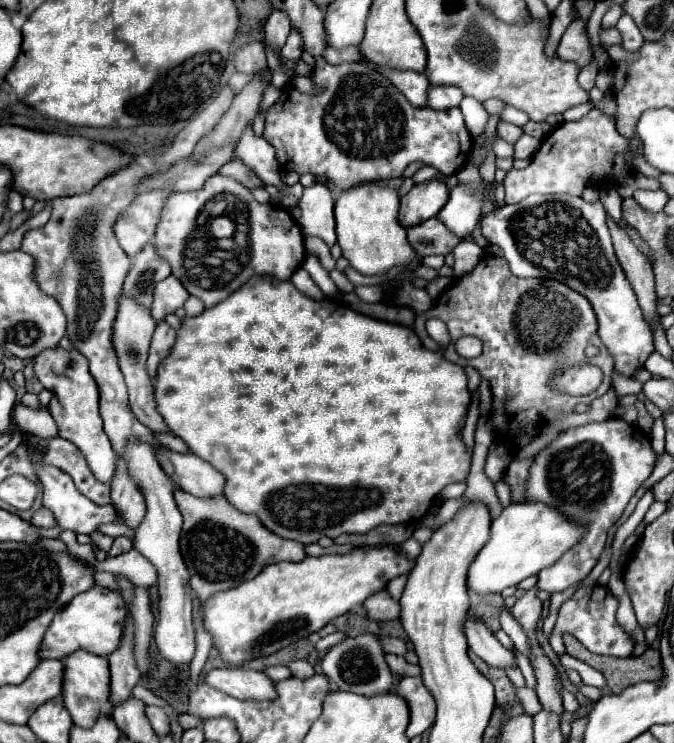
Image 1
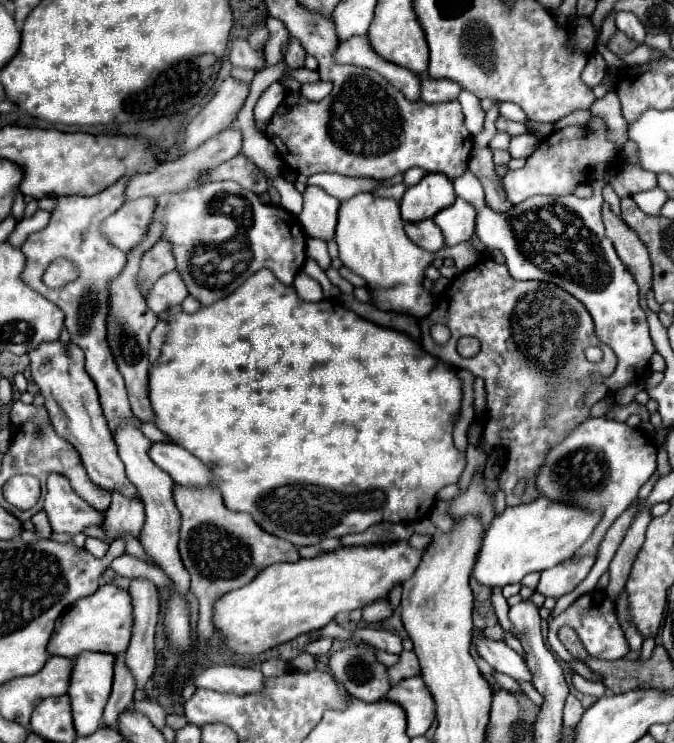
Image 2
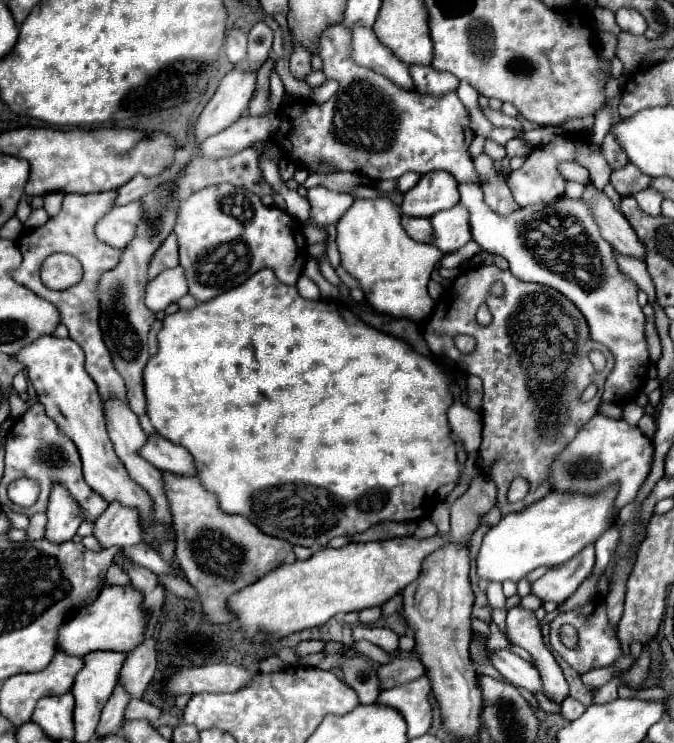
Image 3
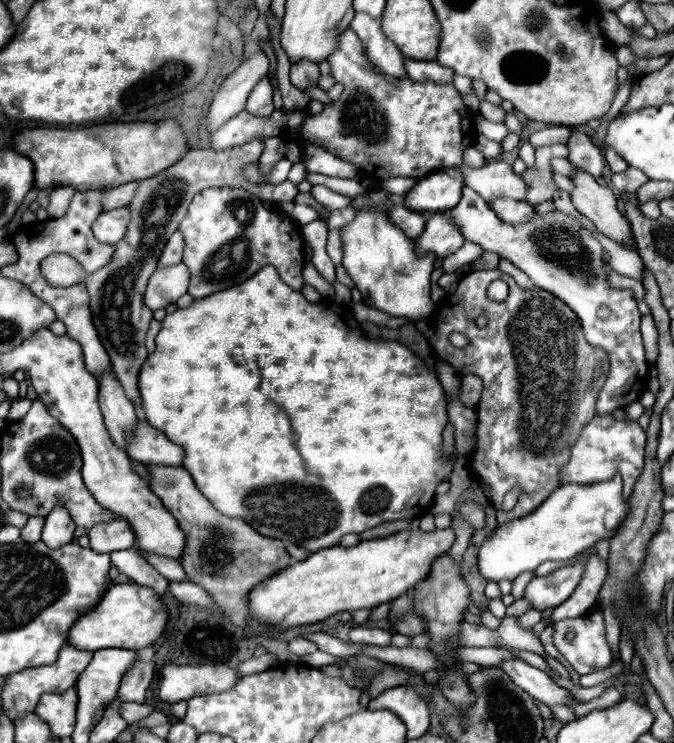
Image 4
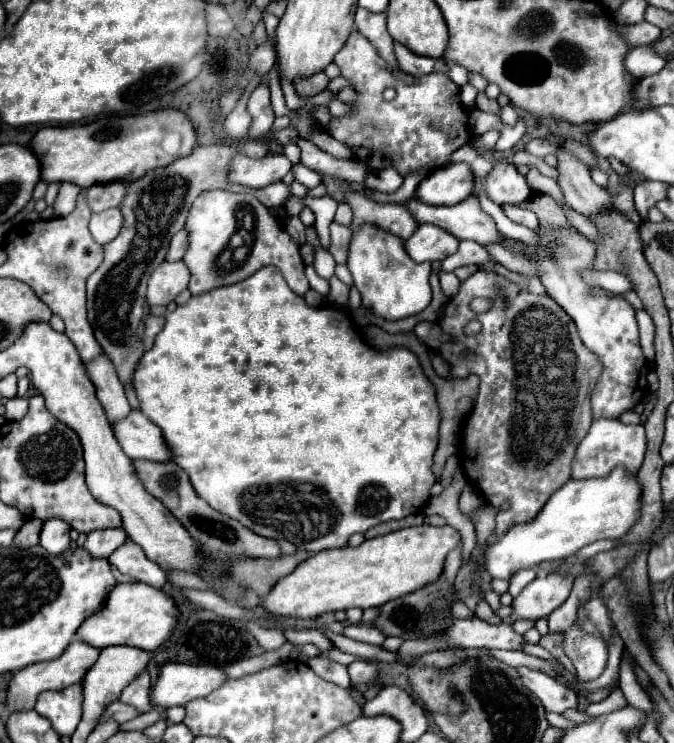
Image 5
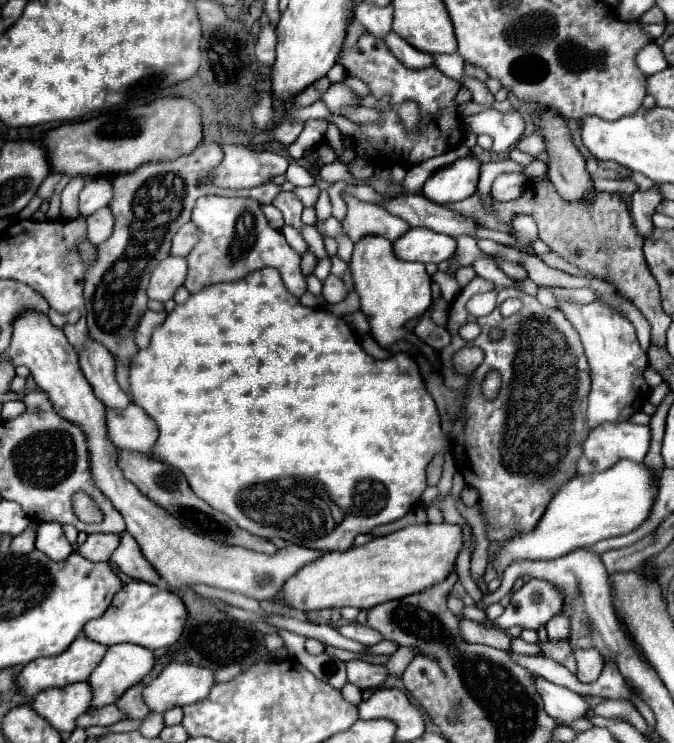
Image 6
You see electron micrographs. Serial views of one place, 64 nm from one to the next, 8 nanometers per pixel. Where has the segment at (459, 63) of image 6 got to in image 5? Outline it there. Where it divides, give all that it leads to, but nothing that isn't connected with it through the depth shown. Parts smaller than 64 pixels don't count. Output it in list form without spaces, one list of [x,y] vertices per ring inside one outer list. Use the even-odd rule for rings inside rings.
[[[448,64],[448,66],[450,66],[448,78],[450,78],[458,88],[466,86],[466,84],[468,84],[468,72],[464,72],[460,66],[454,66],[454,64]]]

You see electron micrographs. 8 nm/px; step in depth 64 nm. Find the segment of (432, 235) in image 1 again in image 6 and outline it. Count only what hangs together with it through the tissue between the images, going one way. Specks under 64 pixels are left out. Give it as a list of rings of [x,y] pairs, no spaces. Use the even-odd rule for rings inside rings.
[[[342,194],[342,198],[348,204],[348,216],[342,226],[352,242],[360,240],[360,236],[366,234],[378,234],[388,240],[398,240],[410,230],[410,224],[406,220],[402,220],[400,216],[392,216],[380,204],[362,202],[350,194]]]

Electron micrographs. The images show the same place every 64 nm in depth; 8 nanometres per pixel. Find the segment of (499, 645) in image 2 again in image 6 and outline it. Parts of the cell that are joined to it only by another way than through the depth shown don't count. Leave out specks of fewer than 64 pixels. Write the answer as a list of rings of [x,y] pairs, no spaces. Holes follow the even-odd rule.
[[[536,678],[534,688],[540,694],[540,698],[544,700],[546,712],[550,716],[554,716],[554,718],[572,722],[576,718],[582,718],[590,710],[582,696],[578,696],[576,692],[572,692],[572,690],[568,690],[564,686],[552,684],[552,682],[544,680],[544,678]]]

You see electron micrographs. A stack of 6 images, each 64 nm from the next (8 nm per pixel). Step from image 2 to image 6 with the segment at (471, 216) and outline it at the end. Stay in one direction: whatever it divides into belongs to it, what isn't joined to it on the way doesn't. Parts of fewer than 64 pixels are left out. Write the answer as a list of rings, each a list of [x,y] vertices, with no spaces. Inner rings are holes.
[[[410,228],[406,236],[394,242],[394,248],[402,260],[440,264],[456,252],[456,240],[452,236],[432,232],[430,228]]]

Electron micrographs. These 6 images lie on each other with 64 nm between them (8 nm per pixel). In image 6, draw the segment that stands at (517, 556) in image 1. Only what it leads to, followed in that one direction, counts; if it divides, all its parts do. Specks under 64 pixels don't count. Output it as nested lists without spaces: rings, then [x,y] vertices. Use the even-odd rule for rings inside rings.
[[[620,460],[608,472],[600,472],[596,476],[574,476],[554,494],[534,530],[512,536],[512,540],[504,542],[496,550],[492,566],[498,578],[502,578],[504,570],[512,562],[552,560],[558,556],[566,556],[568,552],[574,552],[578,548],[588,548],[598,540],[624,536],[636,530],[648,518],[656,492],[658,482],[648,470],[644,470],[644,464],[636,464],[630,460]]]

